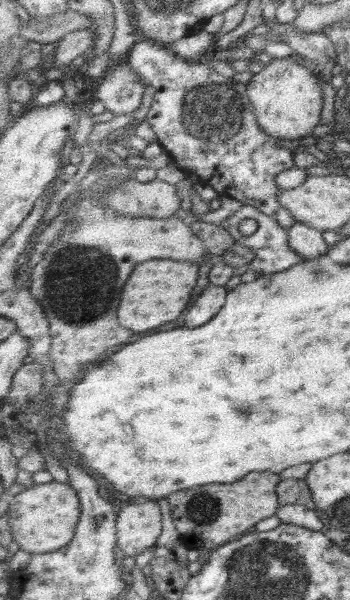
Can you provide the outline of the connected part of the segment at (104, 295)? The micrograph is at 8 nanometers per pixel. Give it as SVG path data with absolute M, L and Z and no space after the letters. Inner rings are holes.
M118 174L106 188L100 188L92 196L82 196L84 190L79 190L79 196L65 211L69 215L66 228L32 269L30 294L39 300L49 319L53 337L51 359L55 363L55 372L66 384L79 381L90 366L107 357L111 348L133 342L131 338L135 332L119 324L117 308L123 286L137 264L155 258L169 258L199 265L203 258L210 257L203 240L194 234L182 215L165 219L125 217L106 208L102 198L121 188L125 180L125 176ZM107 254L111 254L111 262L107 260Z

